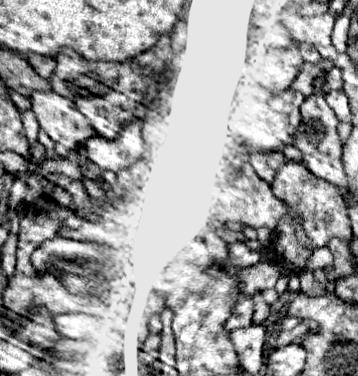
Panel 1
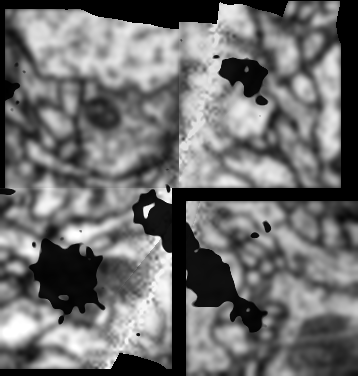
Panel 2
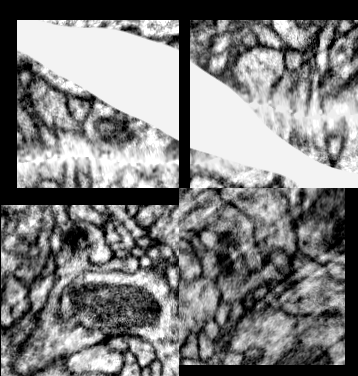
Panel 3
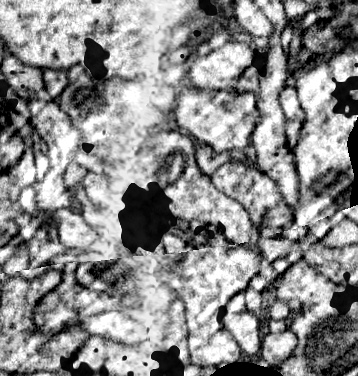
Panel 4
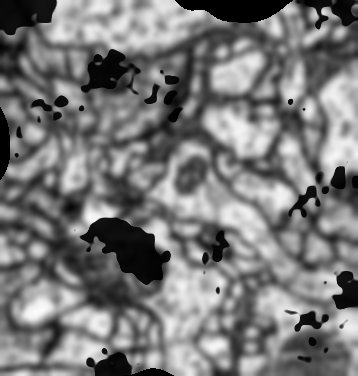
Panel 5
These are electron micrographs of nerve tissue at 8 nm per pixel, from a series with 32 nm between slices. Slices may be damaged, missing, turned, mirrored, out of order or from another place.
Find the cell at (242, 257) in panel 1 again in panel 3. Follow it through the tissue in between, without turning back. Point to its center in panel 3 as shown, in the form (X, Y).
(181, 265)

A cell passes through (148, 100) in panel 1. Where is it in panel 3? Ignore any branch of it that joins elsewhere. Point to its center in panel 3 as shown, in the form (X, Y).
(138, 144)

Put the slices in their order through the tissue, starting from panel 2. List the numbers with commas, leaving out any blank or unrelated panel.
2, 5, 4, 3, 1

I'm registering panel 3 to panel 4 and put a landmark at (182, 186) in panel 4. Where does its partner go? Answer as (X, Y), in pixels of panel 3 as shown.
(189, 199)

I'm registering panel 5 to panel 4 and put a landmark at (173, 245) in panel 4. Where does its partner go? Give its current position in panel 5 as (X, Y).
(193, 251)

